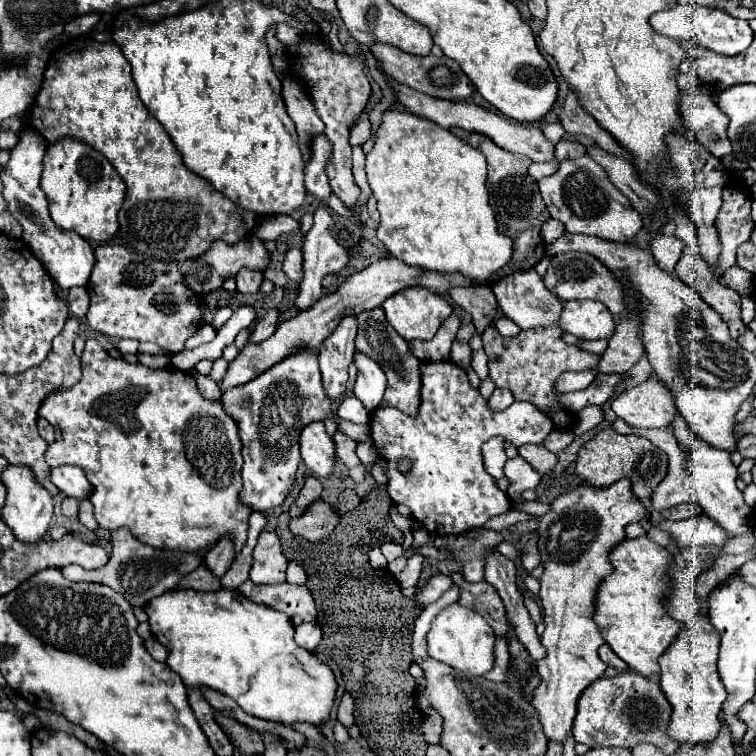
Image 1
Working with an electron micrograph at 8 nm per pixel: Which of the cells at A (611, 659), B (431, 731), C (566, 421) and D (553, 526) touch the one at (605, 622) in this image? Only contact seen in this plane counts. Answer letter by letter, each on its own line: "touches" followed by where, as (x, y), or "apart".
A: touches (617, 655)
B: apart
C: apart
D: touches (597, 588)

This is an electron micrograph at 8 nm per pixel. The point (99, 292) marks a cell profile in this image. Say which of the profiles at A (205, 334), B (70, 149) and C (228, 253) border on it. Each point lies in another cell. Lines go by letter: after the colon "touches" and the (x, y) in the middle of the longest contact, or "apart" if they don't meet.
A: touches (191, 335)
B: touches (102, 243)
C: touches (190, 287)

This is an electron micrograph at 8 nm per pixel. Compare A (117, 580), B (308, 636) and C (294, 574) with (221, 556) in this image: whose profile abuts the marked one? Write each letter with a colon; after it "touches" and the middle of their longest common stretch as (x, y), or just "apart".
A: touches (208, 553)
B: apart
C: apart

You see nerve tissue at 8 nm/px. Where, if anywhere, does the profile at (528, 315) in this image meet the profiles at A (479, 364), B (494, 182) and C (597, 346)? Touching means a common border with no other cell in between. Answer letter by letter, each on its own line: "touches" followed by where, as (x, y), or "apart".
A: apart
B: touches (511, 274)
C: apart

